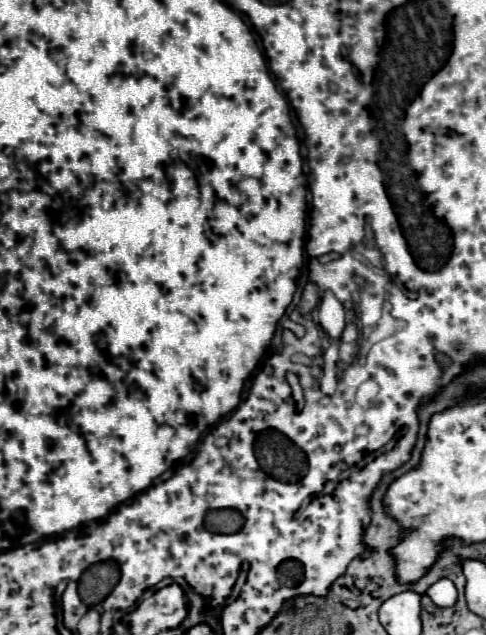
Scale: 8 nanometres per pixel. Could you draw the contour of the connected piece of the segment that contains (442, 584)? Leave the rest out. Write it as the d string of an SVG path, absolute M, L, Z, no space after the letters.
M441 578L433 586L429 586L427 596L439 608L451 608L451 606L457 604L457 588L449 578Z

